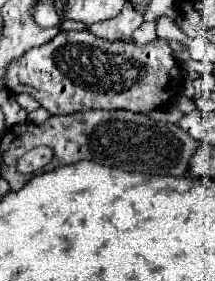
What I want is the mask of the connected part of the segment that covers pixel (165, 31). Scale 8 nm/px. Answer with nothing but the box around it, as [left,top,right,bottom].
[156,17,186,41]

